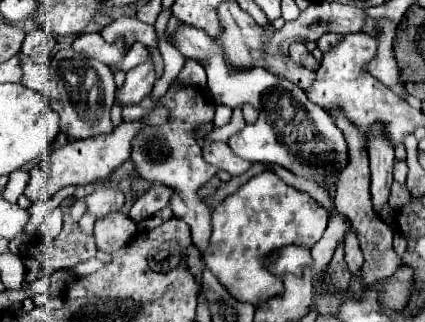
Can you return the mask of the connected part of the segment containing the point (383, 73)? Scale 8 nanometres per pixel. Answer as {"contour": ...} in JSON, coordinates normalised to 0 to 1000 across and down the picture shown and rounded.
{"contour":[[[894,56],[889,62],[889,87],[899,99],[899,112],[889,118],[889,174],[866,199],[866,224],[889,242],[904,267],[913,267],[936,304],[951,311],[955,292],[955,267],[941,248],[941,217],[936,217],[936,193],[922,168],[922,124],[927,124],[927,99],[932,99],[932,75],[918,62]]]}

